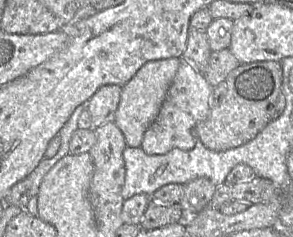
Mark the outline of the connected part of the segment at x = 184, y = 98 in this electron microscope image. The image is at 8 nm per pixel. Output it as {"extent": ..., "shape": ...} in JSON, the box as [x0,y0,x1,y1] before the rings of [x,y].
{"extent":[141,58,213,155],"shape":[[[180,58],[176,75],[168,89],[160,112],[154,122],[146,130],[141,148],[148,155],[163,155],[172,149],[189,151],[194,147],[192,129],[204,121],[211,110],[213,87],[203,74],[191,62]]]}

